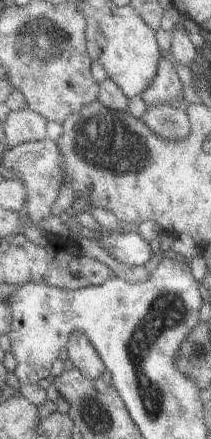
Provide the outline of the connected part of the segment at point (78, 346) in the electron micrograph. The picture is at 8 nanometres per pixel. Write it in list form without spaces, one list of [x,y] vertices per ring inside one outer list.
[[[74,334],[66,344],[68,359],[86,379],[96,379],[105,372],[104,364],[93,350],[85,335]]]

